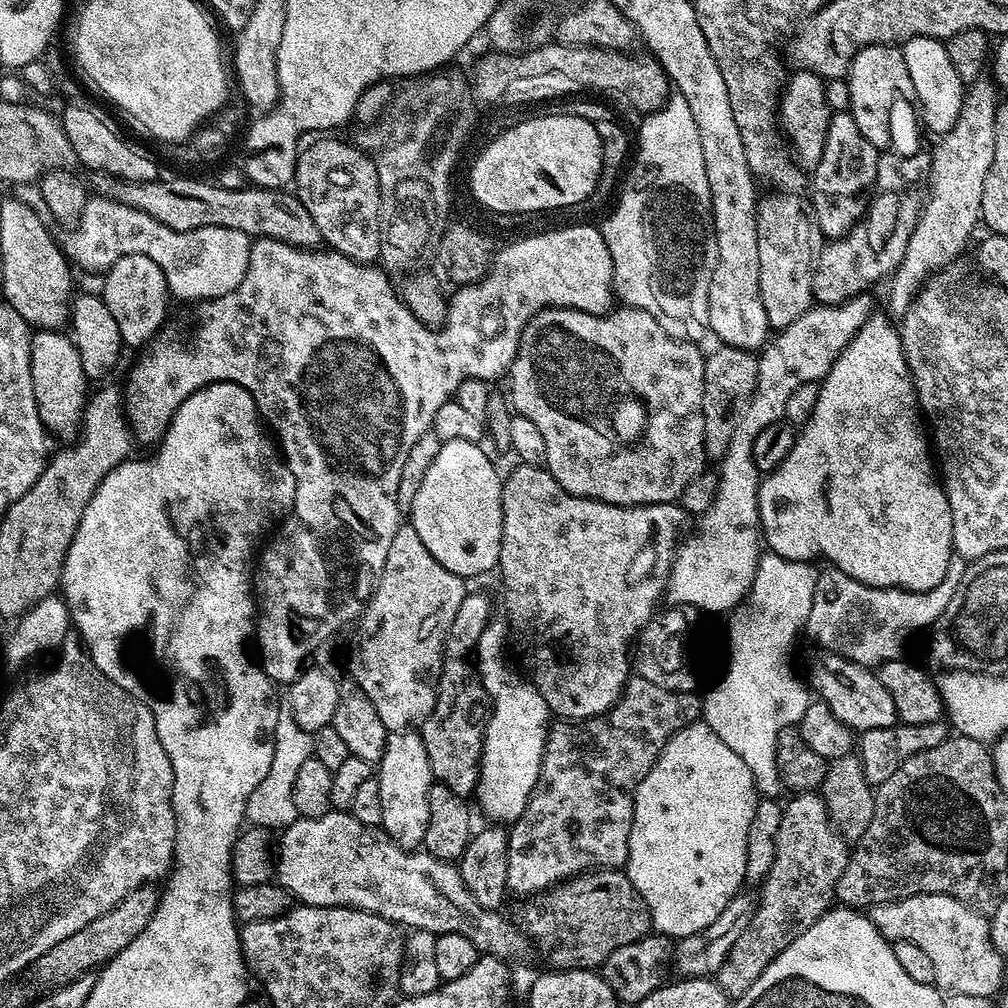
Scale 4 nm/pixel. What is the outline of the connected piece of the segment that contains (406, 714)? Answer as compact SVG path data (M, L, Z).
M401 523L390 542L386 566L372 592L372 599L359 617L360 629L356 632L356 645L348 660L348 668L352 671L349 672L351 679L356 681L362 694L366 694L389 733L419 729L430 710L434 710L434 673L442 663L444 639L448 637L454 614L458 614L458 606L462 606L462 598L466 595L464 584L465 577L446 570L446 566L442 566L442 562L438 562L438 558L434 558L434 554L426 550L412 523Z

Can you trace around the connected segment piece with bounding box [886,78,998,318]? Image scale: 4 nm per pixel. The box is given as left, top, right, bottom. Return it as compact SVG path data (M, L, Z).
M981 78L975 80L973 84L967 85L966 91L964 93L964 101L962 102L962 110L958 114L958 122L954 122L954 126L949 132L943 133L939 137L940 140L936 144L936 149L931 149L930 155L932 158L932 166L928 170L928 178L926 181L926 199L923 201L920 217L918 222L914 226L914 234L910 234L910 242L906 246L906 254L902 258L902 262L898 267L892 271L892 275L887 277L886 285L888 284L888 309L886 309L887 315L892 318L899 318L906 314L906 310L910 310L912 305L912 299L920 293L921 288L923 288L926 281L928 281L929 276L947 269L948 264L964 247L968 244L968 239L972 236L972 231L976 228L976 223L979 225L981 223L982 217L980 214L980 207L982 206L982 186L986 186L986 174L990 174L990 162L994 162L994 134L996 133L996 109L998 107L998 95L996 96L996 91L998 91L997 85L993 83L991 79Z

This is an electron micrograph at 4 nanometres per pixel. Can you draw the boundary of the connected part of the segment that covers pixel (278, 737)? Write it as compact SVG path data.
M282 714L276 720L276 728L272 731L271 738L270 770L266 774L266 778L262 778L262 782L258 782L254 794L250 794L244 815L249 825L269 830L283 830L298 819L292 797L294 774L298 774L302 762L306 762L312 755L312 733L302 730L294 722L291 714Z

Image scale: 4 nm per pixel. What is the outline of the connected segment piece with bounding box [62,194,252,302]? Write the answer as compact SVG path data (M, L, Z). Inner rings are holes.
M104 194L88 198L73 231L62 247L65 256L77 269L107 273L118 258L142 254L162 270L168 291L180 300L207 302L222 294L230 294L242 282L250 262L252 240L246 234L229 228L199 228L189 232L170 230L150 214L126 206Z

